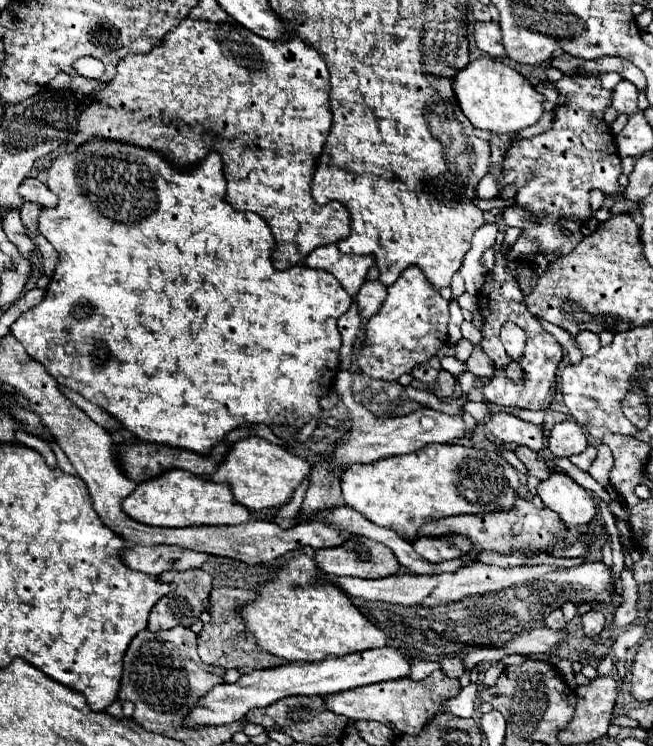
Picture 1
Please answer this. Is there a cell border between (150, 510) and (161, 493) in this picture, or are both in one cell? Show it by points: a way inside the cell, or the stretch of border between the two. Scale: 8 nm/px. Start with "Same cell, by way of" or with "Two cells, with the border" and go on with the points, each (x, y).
Same cell, by way of (154, 499)

